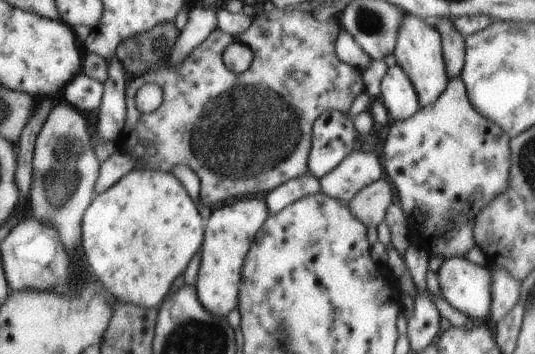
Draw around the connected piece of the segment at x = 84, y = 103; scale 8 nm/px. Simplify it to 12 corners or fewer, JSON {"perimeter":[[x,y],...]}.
{"perimeter":[[82,71],[61,98],[83,112],[100,107],[104,84]]}

